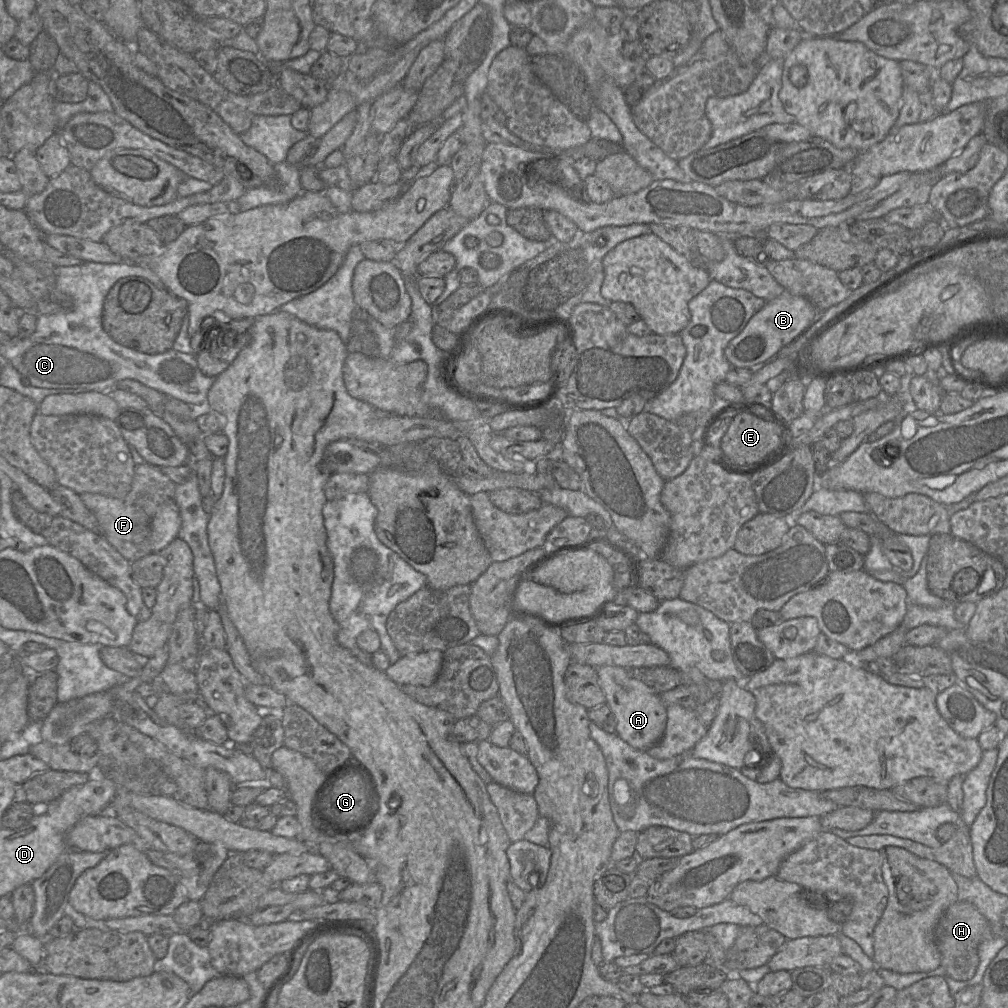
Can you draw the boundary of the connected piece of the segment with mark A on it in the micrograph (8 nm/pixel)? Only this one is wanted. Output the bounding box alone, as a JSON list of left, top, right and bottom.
[594,666,667,751]

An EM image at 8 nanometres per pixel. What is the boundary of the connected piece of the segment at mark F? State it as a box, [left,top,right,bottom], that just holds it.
[80,462,176,563]

